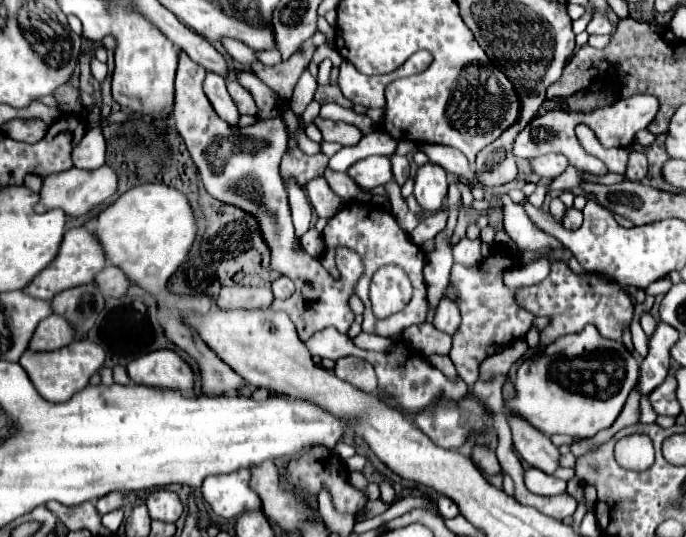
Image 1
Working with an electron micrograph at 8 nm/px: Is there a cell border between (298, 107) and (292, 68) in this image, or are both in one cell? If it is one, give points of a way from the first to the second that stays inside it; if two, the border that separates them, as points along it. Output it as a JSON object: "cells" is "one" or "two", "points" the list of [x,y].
{"cells":"two","points":[[287,104],[291,100],[295,85],[297,85],[297,81],[299,81],[301,75],[303,74],[303,71],[307,68]]}

